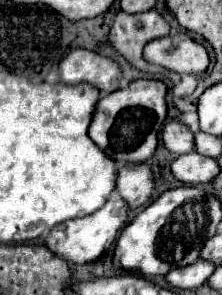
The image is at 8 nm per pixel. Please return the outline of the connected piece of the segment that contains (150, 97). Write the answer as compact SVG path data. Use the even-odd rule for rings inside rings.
M136 79L126 89L112 91L112 95L104 95L98 105L90 125L92 141L112 159L126 163L140 163L150 159L158 145L160 127L166 121L168 87L158 79Z

